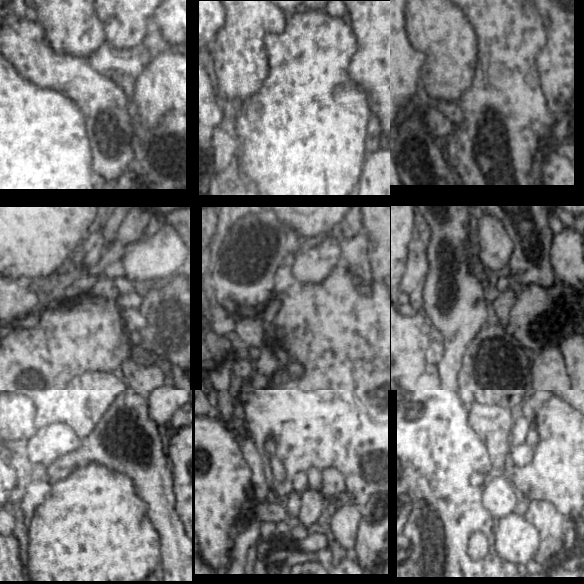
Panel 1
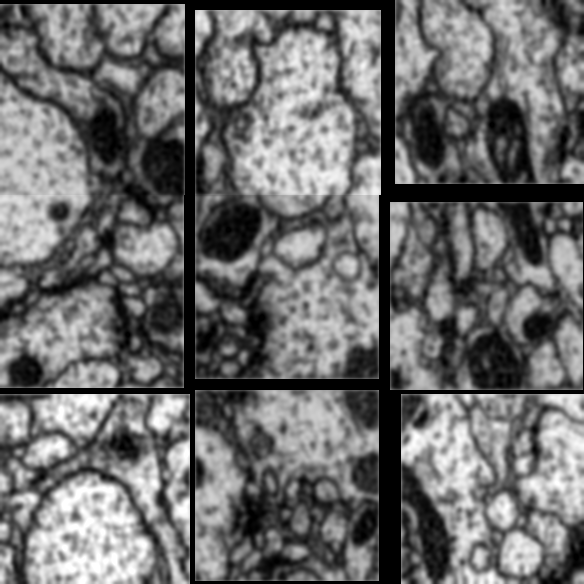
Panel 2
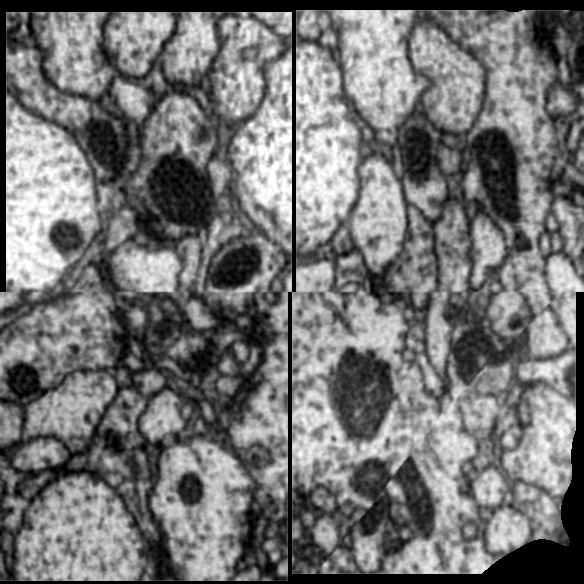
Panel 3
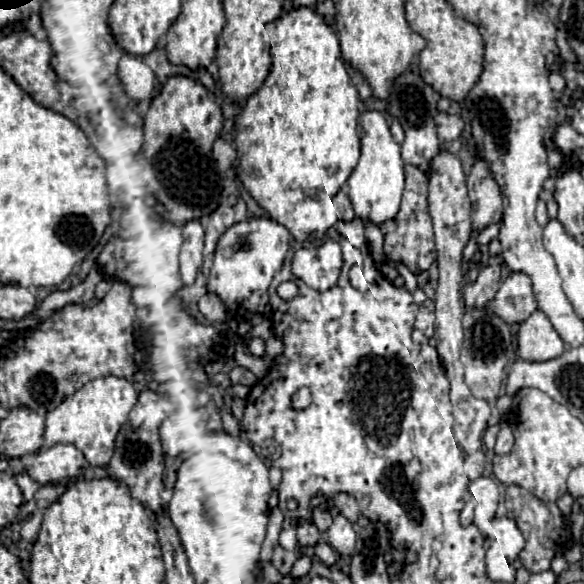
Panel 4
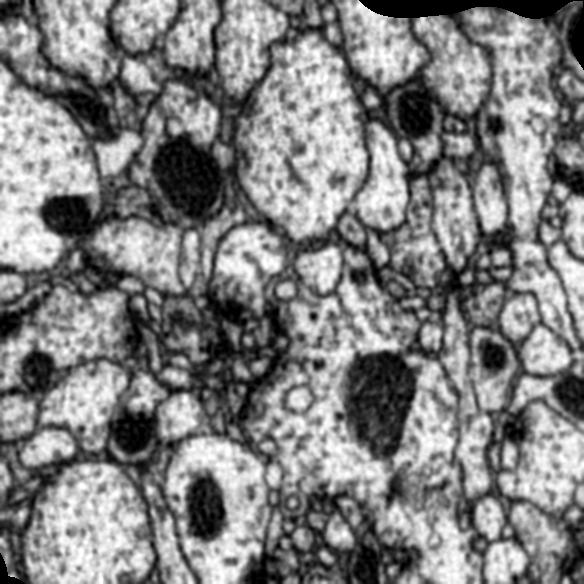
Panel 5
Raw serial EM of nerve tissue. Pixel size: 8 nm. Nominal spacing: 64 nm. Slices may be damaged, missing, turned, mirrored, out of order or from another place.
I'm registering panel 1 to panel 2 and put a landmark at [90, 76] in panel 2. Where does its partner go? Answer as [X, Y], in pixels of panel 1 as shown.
[91, 66]

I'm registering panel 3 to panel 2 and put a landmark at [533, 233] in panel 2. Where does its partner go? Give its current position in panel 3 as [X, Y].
[531, 247]

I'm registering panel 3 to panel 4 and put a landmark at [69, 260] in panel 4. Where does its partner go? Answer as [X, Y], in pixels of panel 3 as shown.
[59, 267]

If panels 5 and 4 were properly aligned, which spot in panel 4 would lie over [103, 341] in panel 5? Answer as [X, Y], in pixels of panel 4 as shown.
[110, 357]

